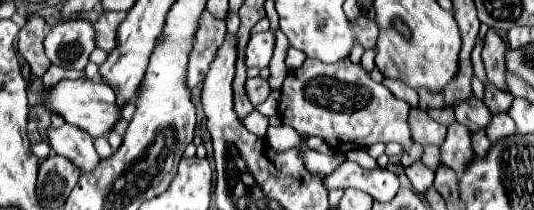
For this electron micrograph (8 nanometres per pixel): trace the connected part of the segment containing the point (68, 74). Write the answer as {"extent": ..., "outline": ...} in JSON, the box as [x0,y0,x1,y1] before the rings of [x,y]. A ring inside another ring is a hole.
{"extent":[44,64,86,86],"outline":[[[52,64],[50,70],[46,70],[46,74],[44,74],[44,86],[56,84],[62,78],[86,78],[86,74],[84,72],[76,72],[76,70],[66,70],[66,68],[60,68],[60,66]]]}

